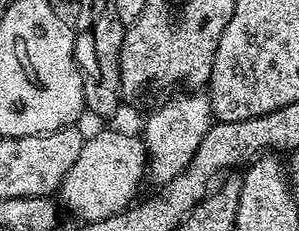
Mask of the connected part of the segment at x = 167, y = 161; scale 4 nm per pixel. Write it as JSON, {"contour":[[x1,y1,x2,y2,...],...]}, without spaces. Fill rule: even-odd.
{"contour":[[185,94,189,95,177,95,174,99,167,100,158,111,150,113,149,120,145,123,143,142,147,152,147,175,150,180,153,178,157,185,171,182,187,169,207,129,215,122,208,94]]}

